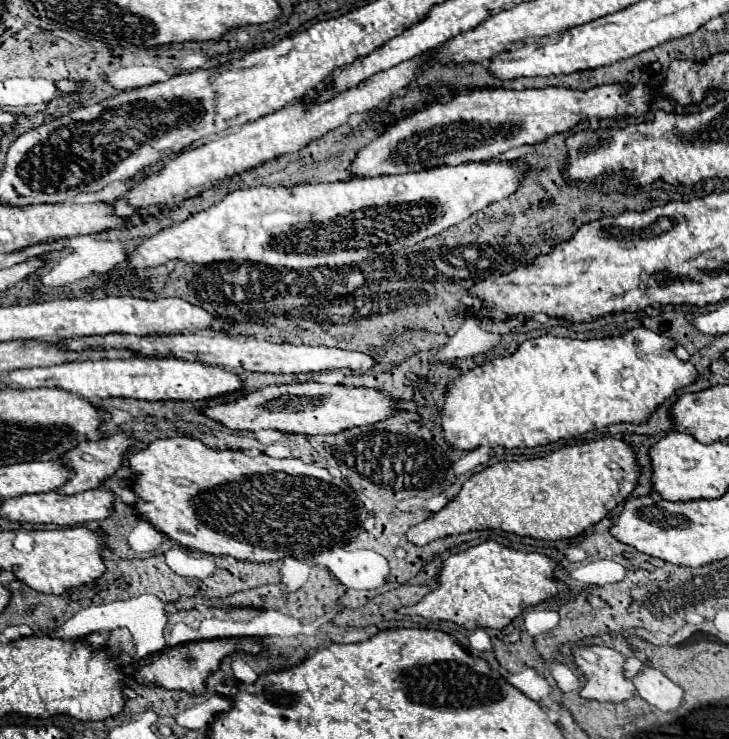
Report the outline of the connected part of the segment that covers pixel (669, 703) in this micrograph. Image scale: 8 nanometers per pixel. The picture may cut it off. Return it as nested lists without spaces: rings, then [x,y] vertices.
[[[635,657],[625,659],[625,677],[635,685],[637,693],[661,711],[673,711],[683,701],[683,689],[667,679],[661,671]]]

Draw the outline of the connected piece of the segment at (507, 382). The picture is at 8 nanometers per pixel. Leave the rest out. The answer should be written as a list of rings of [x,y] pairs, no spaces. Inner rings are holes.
[[[643,327],[627,331],[623,337],[589,341],[541,335],[521,343],[513,355],[495,357],[447,385],[445,405],[441,409],[443,439],[449,447],[461,451],[473,451],[477,447],[517,449],[547,445],[611,423],[641,423],[677,389],[691,385],[695,375],[697,371],[689,361],[677,359],[675,343],[669,337],[661,337]]]

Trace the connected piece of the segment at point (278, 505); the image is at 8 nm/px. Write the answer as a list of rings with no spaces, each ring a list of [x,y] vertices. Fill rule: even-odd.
[[[181,435],[181,437],[167,437],[167,439],[155,439],[153,443],[149,443],[145,449],[133,453],[129,457],[129,465],[131,471],[135,473],[135,481],[131,491],[137,497],[135,513],[145,519],[147,523],[151,523],[155,529],[159,529],[167,539],[187,547],[187,549],[197,549],[201,553],[209,553],[209,555],[231,555],[235,559],[243,559],[243,561],[277,561],[283,557],[311,557],[317,555],[329,547],[341,545],[345,541],[351,541],[353,537],[357,537],[363,531],[363,521],[369,517],[363,503],[359,501],[357,493],[351,491],[349,483],[343,483],[343,479],[333,477],[327,469],[317,467],[317,465],[307,465],[301,459],[275,459],[269,457],[265,453],[259,453],[255,457],[247,457],[243,451],[231,451],[231,449],[211,449],[207,445],[203,445],[199,439],[193,439],[191,435]]]

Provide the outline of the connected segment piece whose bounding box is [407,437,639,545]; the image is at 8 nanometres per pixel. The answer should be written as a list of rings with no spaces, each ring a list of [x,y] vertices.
[[[601,437],[583,445],[561,447],[547,457],[505,461],[471,475],[459,495],[439,513],[413,525],[407,539],[427,545],[435,539],[475,529],[501,529],[519,537],[545,541],[571,539],[607,517],[617,503],[629,497],[637,481],[633,449],[615,437]]]

